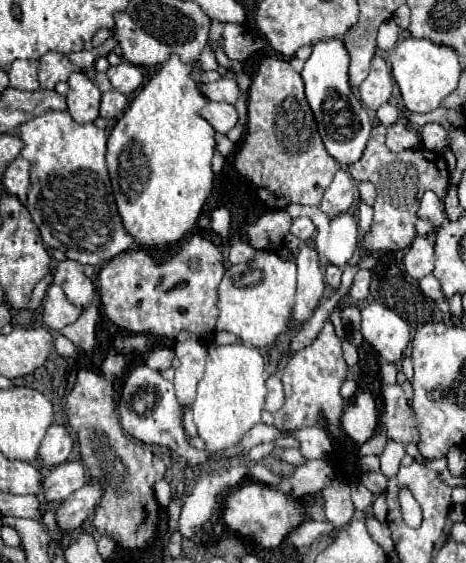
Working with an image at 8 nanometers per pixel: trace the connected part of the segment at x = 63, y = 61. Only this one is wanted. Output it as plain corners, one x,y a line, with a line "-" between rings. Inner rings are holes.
48,51
44,57
40,57
40,85
42,89
54,89
58,81
66,81
70,73
80,71
72,61
56,51

